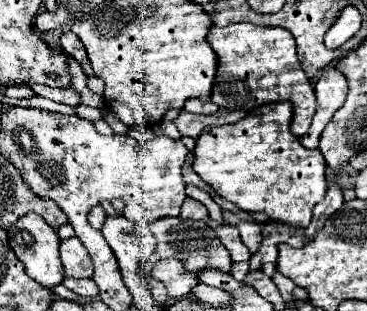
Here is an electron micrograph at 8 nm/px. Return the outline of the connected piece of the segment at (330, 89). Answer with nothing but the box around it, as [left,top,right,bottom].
[299,67,347,149]

